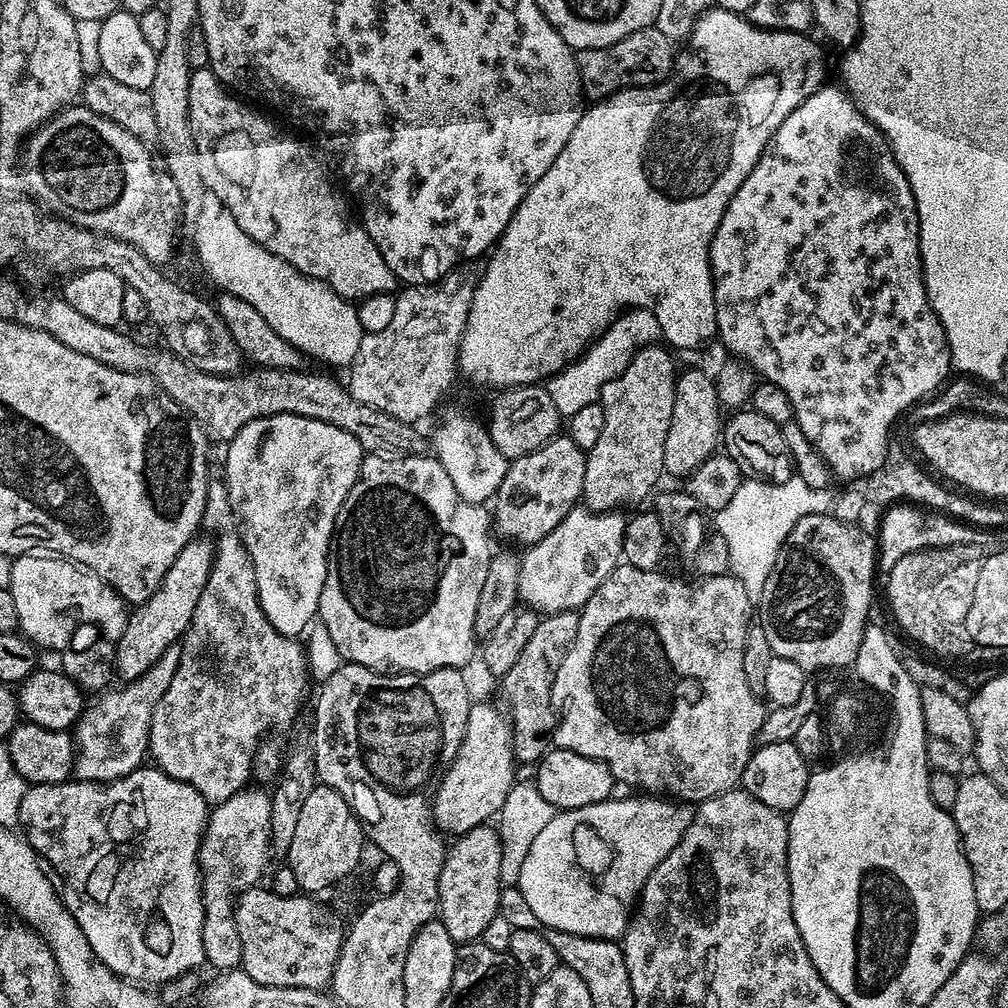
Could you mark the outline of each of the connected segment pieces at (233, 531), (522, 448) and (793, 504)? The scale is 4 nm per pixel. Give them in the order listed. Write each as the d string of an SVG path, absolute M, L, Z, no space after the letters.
M209 479L202 520L217 532L217 536L214 536L216 559L212 562L210 578L206 578L206 590L202 590L202 598L198 598L194 618L182 637L178 670L170 687L166 689L166 694L162 694L162 702L158 702L154 710L154 718L150 722L148 751L151 763L161 772L178 782L194 786L194 790L198 790L198 794L202 794L209 805L215 806L209 813L199 850L201 888L204 894L204 959L209 965L217 964L217 969L236 970L241 967L242 938L238 938L238 926L233 915L234 901L246 889L257 887L261 883L260 878L269 860L272 860L272 802L267 793L258 790L244 790L234 794L248 779L253 779L256 749L271 733L268 731L276 723L290 723L299 714L304 691L310 685L310 667L301 641L283 636L268 624L258 598L252 559L240 538L238 521L232 511L232 504L228 501L228 487L224 485L223 479Z
M524 385L499 391L492 404L488 429L499 452L509 460L524 457L559 435L562 417L547 387Z
M793 474L786 482L772 483L767 478L748 478L745 479L734 493L734 498L726 502L726 506L721 512L715 513L716 520L715 531L722 538L726 538L726 547L730 550L729 573L736 577L738 582L746 590L753 606L759 605L762 598L762 590L766 590L766 578L770 578L770 570L774 570L774 562L778 562L778 554L794 526L802 522L810 514L824 514L831 509L833 493L829 490L813 490L812 487L806 486L802 478Z

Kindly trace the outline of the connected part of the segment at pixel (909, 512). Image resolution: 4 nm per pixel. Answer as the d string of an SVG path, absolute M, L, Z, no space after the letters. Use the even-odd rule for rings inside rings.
M901 502L888 509L879 521L880 536L878 535L878 555L876 557L876 574L874 577L875 583L880 586L887 585L890 574L894 570L894 566L898 566L898 558L906 558L906 554L917 552L923 548L953 548L956 544L968 543L988 543L992 544L993 534L988 530L981 530L969 523L963 523L956 527L956 524L948 523L946 517L939 511L925 510L920 506L913 506L911 503Z

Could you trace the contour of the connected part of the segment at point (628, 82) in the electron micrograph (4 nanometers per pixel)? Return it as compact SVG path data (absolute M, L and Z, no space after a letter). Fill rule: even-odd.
M657 28L634 30L634 34L626 34L618 42L605 48L585 48L575 53L578 88L588 102L607 100L616 92L624 92L627 88L650 88L660 83L674 63L674 42L662 34Z

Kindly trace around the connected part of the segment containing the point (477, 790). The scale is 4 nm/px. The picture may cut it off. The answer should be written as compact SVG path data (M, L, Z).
M476 702L468 711L464 740L451 766L440 777L436 795L432 797L432 819L441 833L452 832L451 835L457 837L479 824L488 824L517 783L518 761L512 746L512 725L509 717L497 708Z

